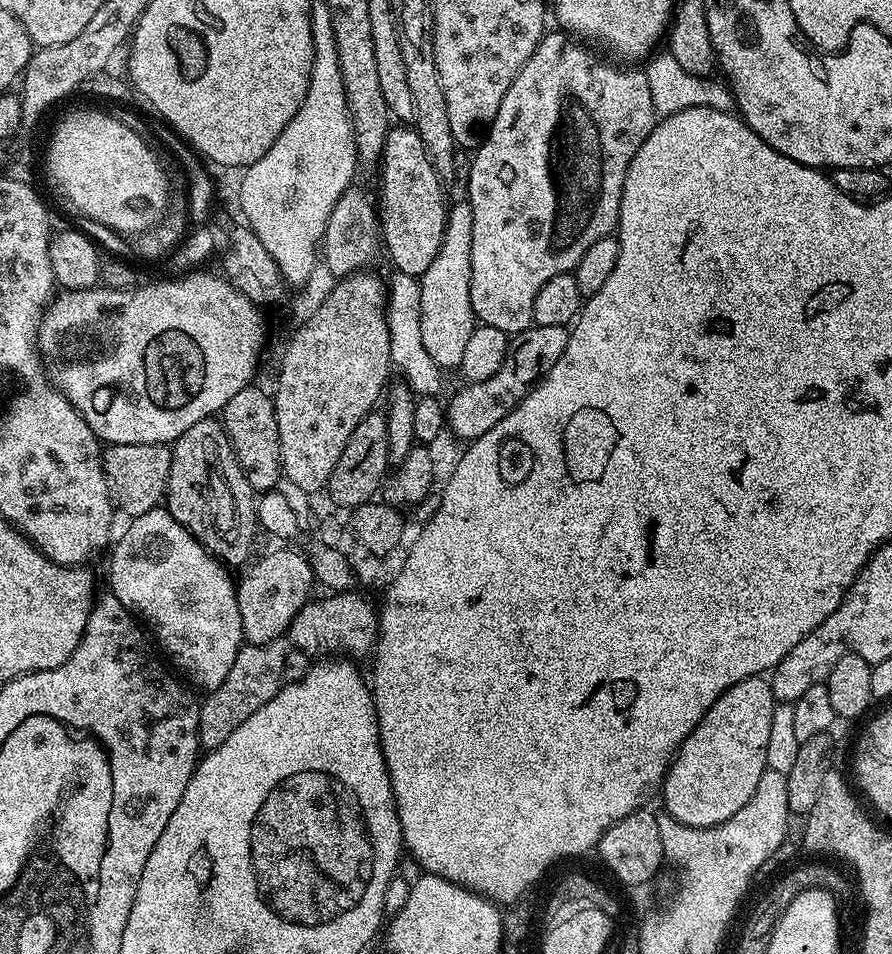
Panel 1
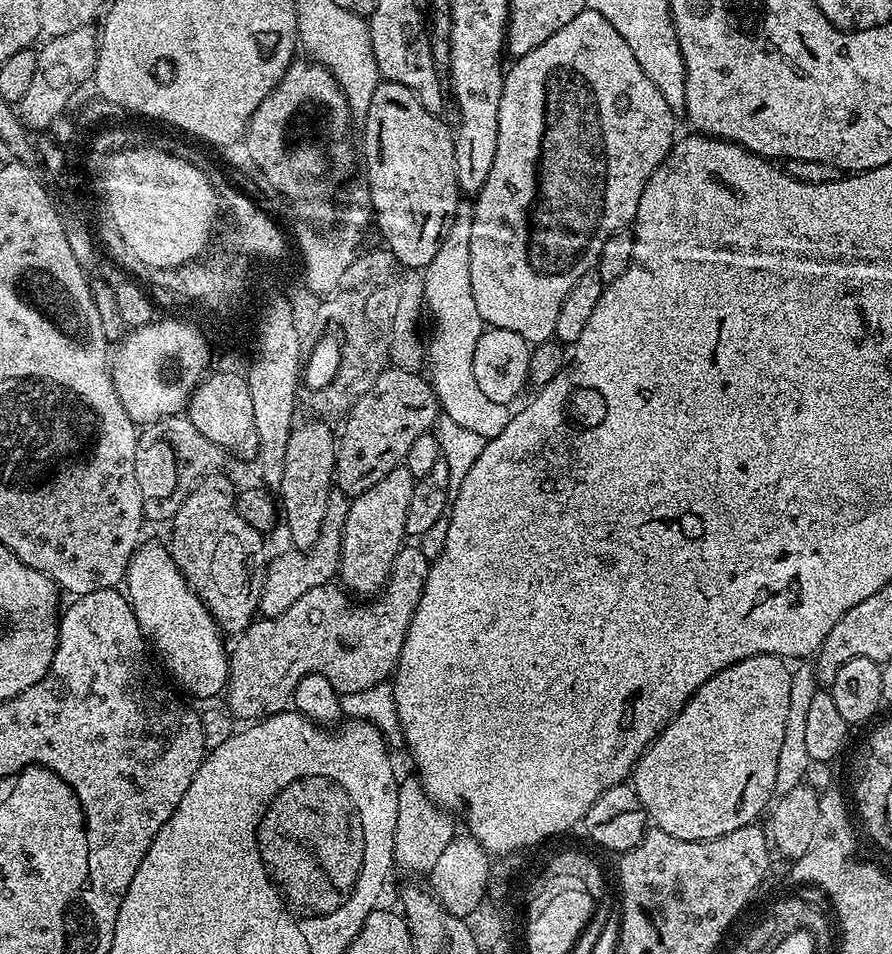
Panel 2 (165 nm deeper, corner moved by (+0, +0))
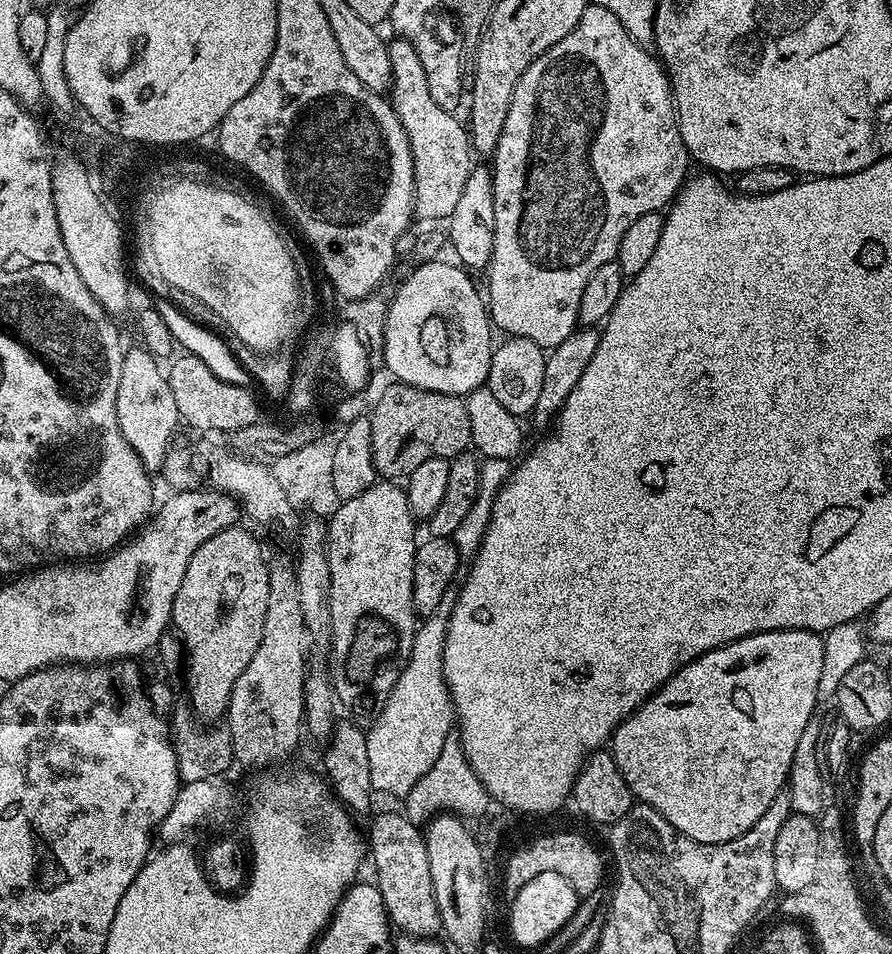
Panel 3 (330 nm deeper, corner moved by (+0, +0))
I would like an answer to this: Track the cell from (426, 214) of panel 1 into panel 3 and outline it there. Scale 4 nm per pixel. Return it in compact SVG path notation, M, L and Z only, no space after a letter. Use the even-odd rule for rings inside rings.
M392 38L387 41L390 54L390 74L392 87L390 89L390 103L398 122L402 122L402 130L406 130L406 138L410 142L410 150L414 158L414 182L416 183L416 202L414 212L424 220L447 221L454 206L458 206L458 198L462 194L462 186L466 186L468 172L474 167L474 153L472 143L468 141L468 129L463 123L455 119L453 113L442 110L434 98L430 98L430 86L426 86L426 70L422 70L422 62L407 40Z

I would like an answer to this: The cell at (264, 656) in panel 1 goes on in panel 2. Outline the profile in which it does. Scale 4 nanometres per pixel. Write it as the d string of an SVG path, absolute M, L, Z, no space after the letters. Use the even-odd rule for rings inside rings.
M405 546L401 548L392 567L388 583L371 603L357 602L339 583L329 582L314 586L309 592L302 594L302 598L298 598L298 602L294 602L294 606L290 606L290 610L282 614L271 618L253 619L252 623L235 637L236 645L231 645L230 648L227 711L237 721L244 720L240 722L256 722L265 716L287 712L298 682L302 682L306 674L315 672L328 679L341 694L354 694L385 683L396 671L396 663L402 654L402 646L406 642L410 624L426 586L429 567L430 556L420 548Z

